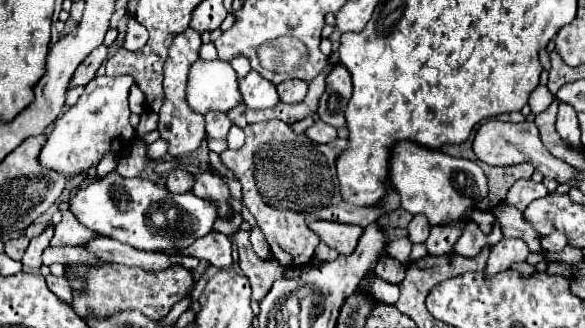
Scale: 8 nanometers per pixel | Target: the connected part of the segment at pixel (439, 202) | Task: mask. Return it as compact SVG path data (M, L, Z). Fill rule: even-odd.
M411 140L393 144L389 158L389 182L401 196L401 208L411 214L425 214L429 224L447 224L469 216L477 200L485 198L487 180L481 168L465 158L453 158Z

